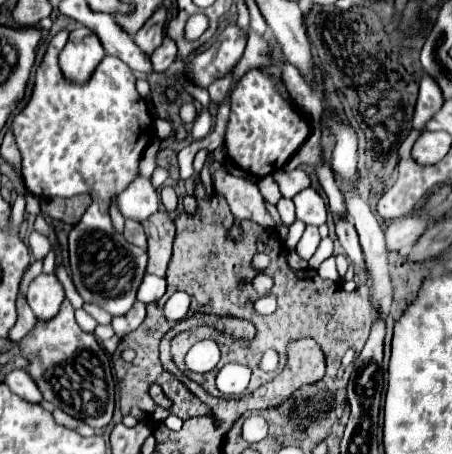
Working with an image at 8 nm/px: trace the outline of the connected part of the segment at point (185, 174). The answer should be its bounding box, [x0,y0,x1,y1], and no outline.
[179,141,203,179]

